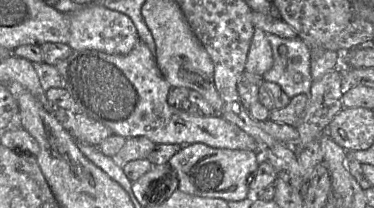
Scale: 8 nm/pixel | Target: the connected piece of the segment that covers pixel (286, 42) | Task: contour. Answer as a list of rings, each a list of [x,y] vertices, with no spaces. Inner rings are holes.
[[[266,33],[272,53],[272,67],[263,74],[266,81],[278,84],[290,97],[307,94],[313,83],[311,77],[311,50],[298,36],[286,39]],[[295,73],[302,75],[302,81],[294,81]]]

